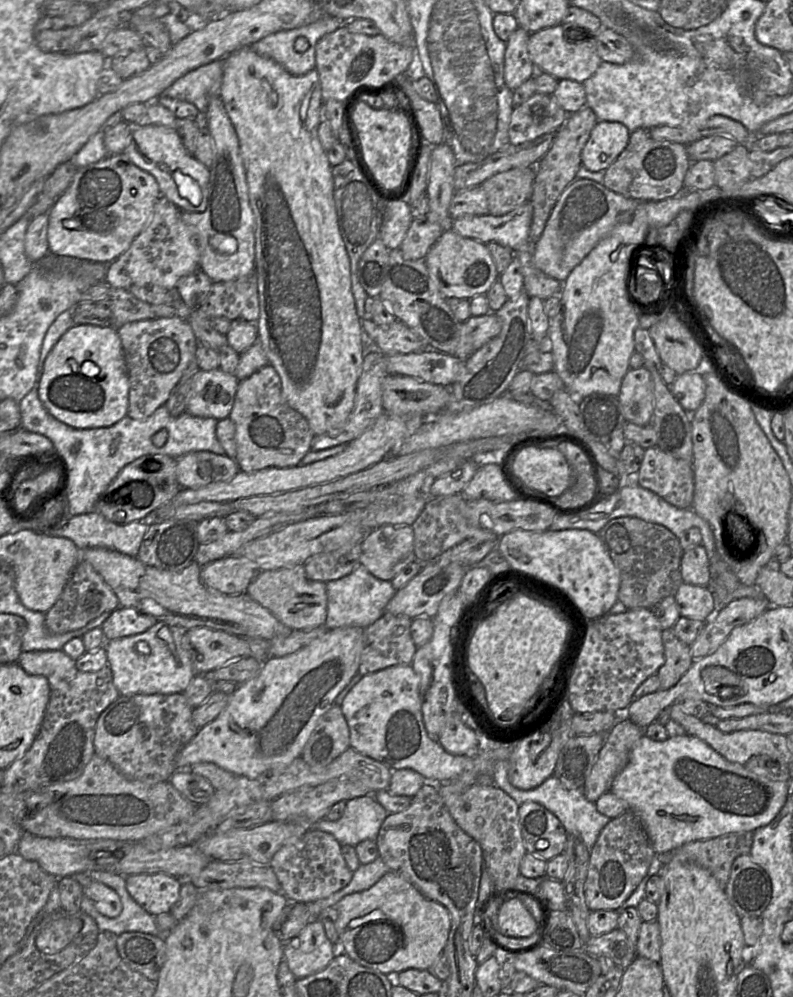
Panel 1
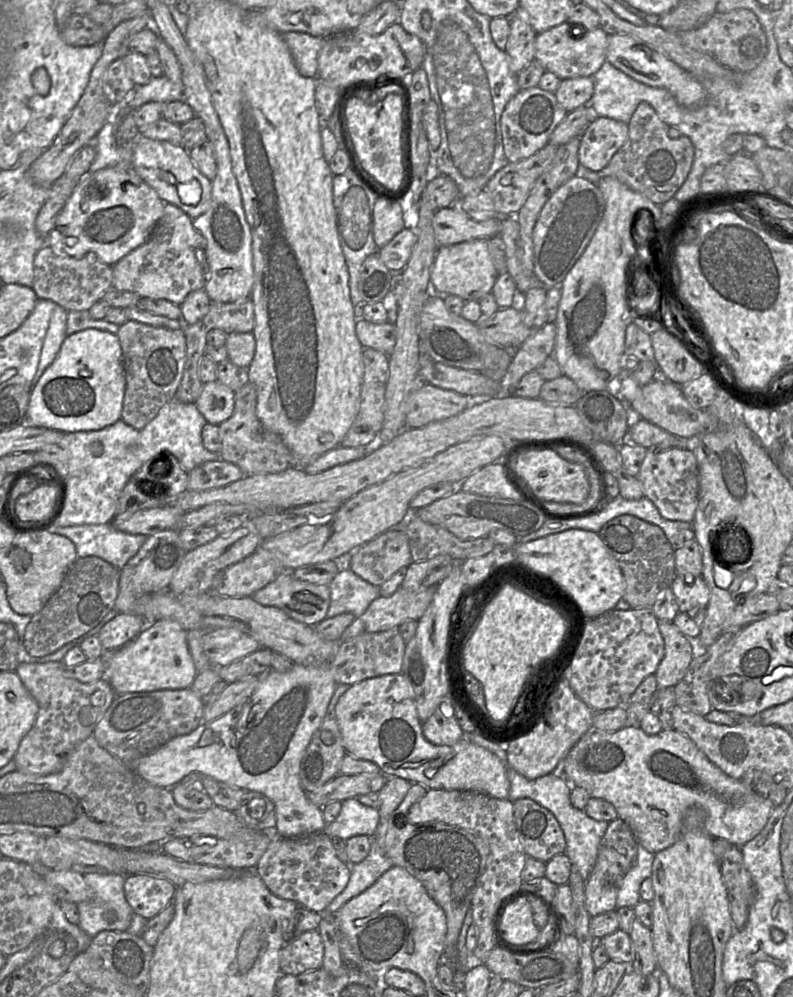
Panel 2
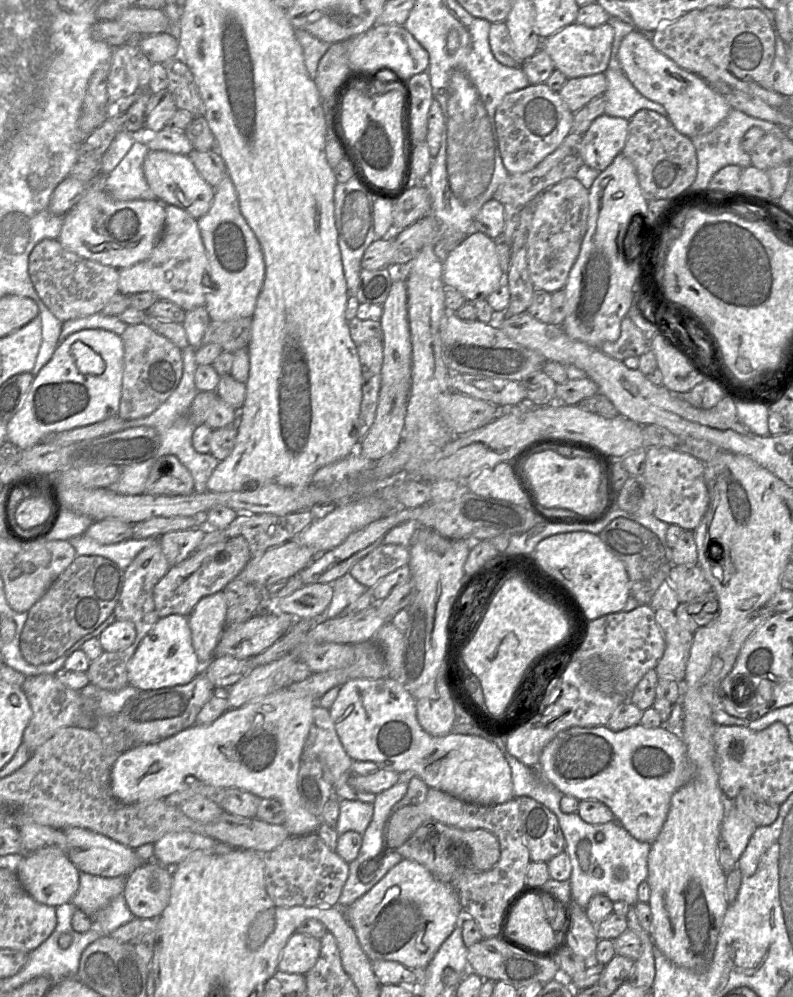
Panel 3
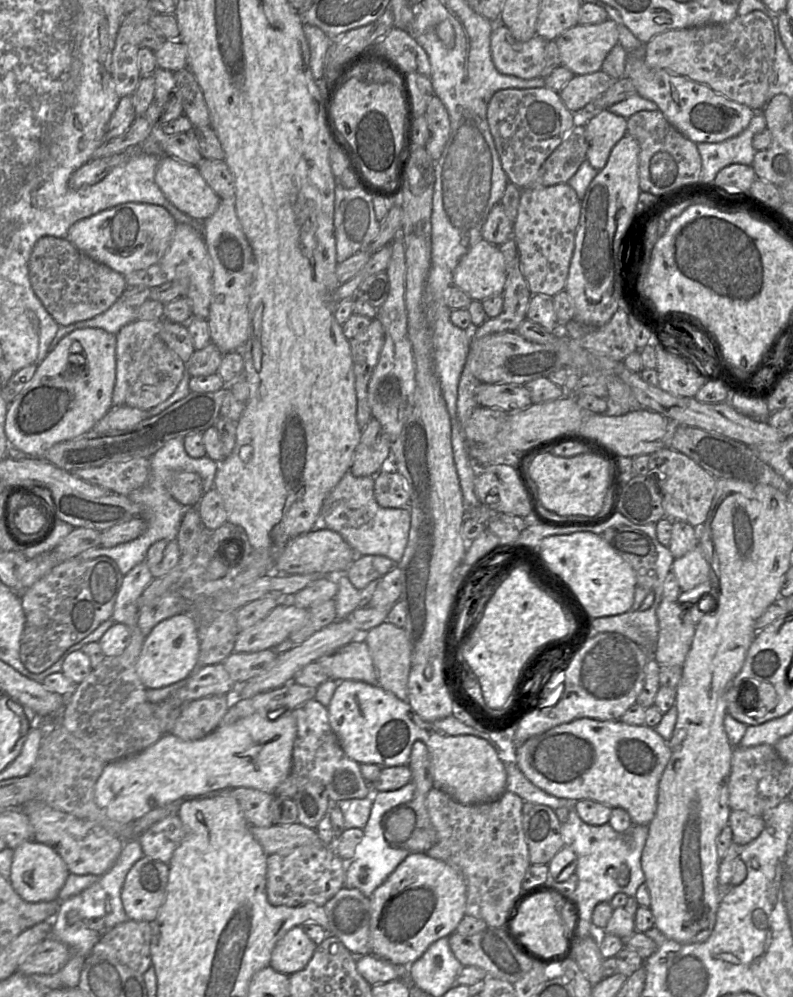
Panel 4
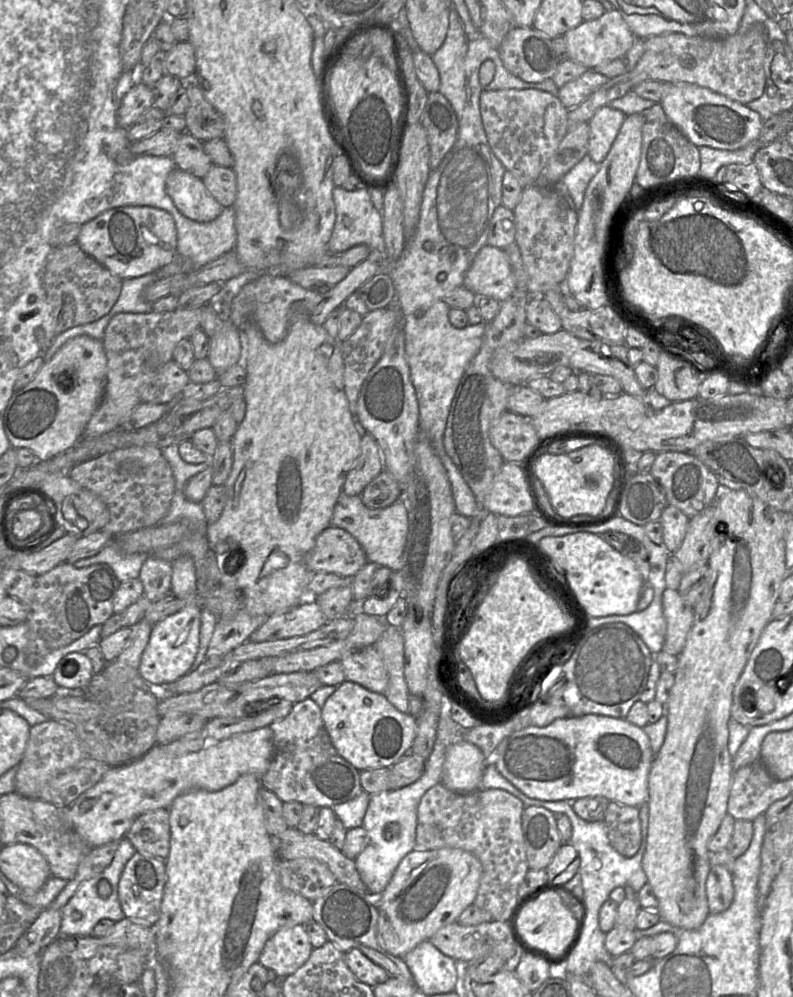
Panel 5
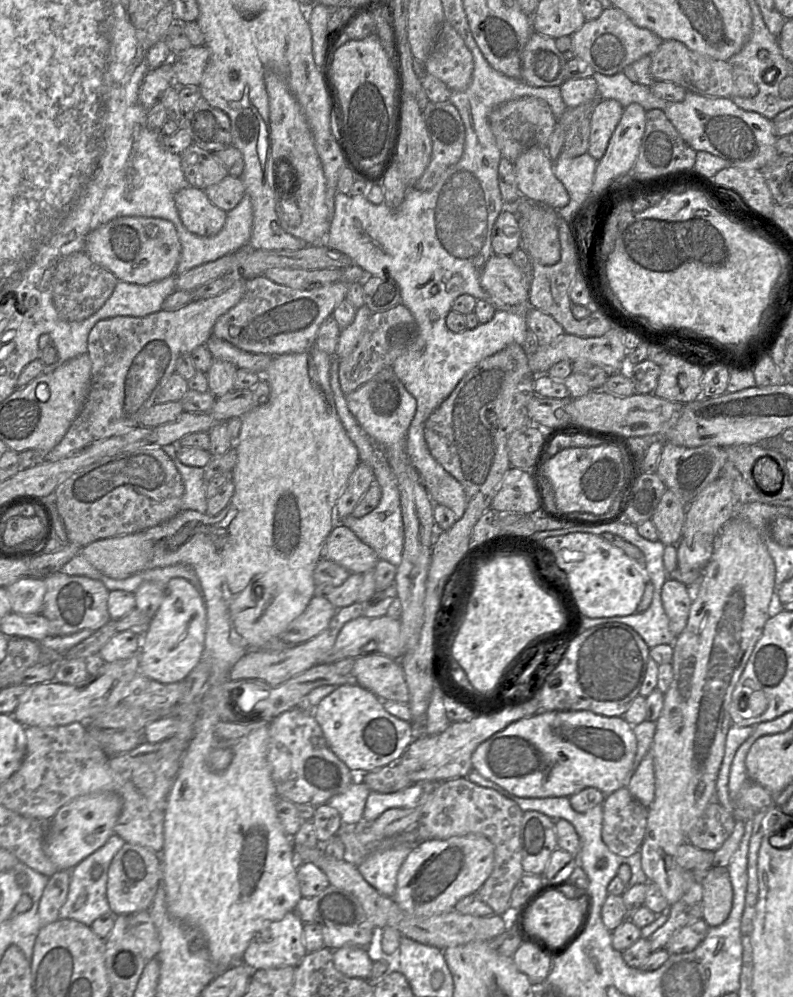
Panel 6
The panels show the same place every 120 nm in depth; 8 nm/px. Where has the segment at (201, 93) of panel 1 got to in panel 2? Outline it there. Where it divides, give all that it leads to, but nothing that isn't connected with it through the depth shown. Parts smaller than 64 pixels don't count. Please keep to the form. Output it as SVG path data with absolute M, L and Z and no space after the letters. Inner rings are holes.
M164 75L151 80L142 86L135 86L127 97L127 106L135 110L148 102L169 102L183 100L182 87L174 85Z

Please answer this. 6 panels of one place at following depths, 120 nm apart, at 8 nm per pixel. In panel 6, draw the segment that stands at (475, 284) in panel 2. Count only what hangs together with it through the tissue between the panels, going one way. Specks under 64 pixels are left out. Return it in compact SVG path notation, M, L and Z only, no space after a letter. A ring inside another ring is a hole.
M493 254L482 270L480 284L488 294L504 304L527 305L529 287L510 256Z

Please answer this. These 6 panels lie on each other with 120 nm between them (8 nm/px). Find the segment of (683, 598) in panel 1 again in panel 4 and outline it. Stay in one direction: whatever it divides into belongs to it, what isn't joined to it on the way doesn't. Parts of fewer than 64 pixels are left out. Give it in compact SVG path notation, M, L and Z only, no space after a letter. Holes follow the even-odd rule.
M698 547L673 561L671 571L675 574L681 592L690 591L710 580L710 569Z

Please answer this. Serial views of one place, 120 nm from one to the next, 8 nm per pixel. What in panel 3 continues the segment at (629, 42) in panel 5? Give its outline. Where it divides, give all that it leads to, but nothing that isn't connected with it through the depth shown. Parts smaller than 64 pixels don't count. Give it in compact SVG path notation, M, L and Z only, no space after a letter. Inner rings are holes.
M574 22L542 40L541 48L552 59L555 69L570 79L604 73L608 68L613 39L614 29L609 22L597 27Z

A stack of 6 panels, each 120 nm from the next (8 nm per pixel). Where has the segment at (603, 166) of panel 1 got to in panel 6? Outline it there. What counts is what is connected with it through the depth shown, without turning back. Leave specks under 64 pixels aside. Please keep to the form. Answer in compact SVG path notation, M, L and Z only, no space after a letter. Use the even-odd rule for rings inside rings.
M599 99L590 116L588 153L599 161L605 154L608 143L624 111L614 99Z

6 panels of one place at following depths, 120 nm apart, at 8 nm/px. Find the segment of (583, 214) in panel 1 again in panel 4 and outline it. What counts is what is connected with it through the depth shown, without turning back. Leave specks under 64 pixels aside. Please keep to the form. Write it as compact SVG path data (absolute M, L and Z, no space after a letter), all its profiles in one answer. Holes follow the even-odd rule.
M567 183L522 189L518 214L513 223L513 238L518 249L520 269L532 295L553 297L565 289L581 202L575 190Z

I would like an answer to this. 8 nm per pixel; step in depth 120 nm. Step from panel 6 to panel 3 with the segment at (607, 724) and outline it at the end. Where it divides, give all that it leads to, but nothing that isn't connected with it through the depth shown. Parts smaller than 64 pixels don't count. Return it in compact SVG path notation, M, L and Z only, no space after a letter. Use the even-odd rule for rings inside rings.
M640 724L619 732L613 732L606 726L573 727L562 731L543 749L538 771L563 795L579 801L597 800L603 803L633 838L648 844L657 839L663 828L672 795L694 777L694 768L678 732L664 726L645 728Z

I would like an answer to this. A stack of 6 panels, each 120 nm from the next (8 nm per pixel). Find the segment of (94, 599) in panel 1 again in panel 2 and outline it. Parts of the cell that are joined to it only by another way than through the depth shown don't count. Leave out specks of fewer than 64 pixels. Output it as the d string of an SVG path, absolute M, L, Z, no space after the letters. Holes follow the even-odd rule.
M96 557L78 558L65 574L58 590L25 629L23 645L29 655L43 657L87 633L114 608L118 596L120 571Z

